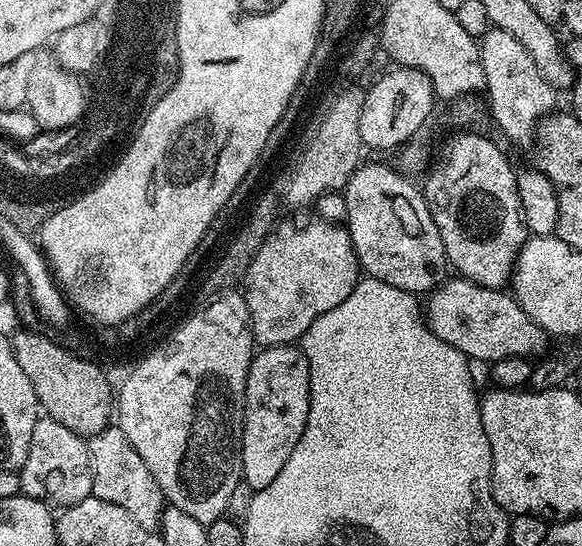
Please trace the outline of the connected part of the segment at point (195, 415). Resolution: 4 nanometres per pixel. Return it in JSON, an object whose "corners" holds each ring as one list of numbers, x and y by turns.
{"corners":[[228,290,208,307,205,315,192,320,143,367,132,368,114,400,118,420,120,416,118,427,146,462,165,501,171,507,186,510,190,518,198,518,198,522,206,526,227,513,230,494,234,486,242,482,240,447,244,433,244,395,253,355,248,304,239,291]]}

